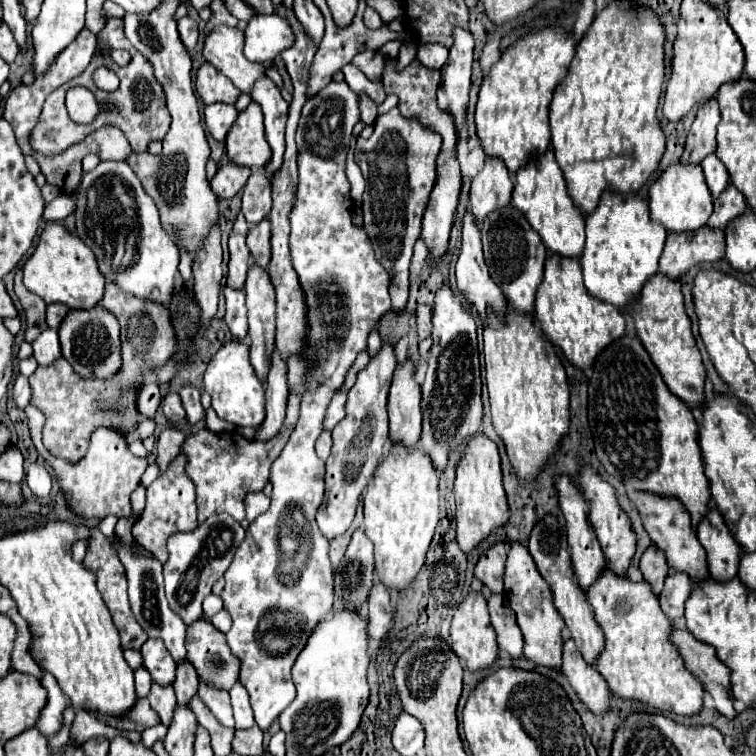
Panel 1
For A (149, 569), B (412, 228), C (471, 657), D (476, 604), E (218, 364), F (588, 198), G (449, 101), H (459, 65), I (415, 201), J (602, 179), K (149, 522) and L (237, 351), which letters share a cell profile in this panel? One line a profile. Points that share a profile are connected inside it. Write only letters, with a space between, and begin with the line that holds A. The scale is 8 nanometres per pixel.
A
B I
C D
E L
F J
G H
K

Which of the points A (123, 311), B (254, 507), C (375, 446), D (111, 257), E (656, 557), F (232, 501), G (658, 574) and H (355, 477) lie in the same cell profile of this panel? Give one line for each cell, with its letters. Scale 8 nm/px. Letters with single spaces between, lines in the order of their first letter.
A
B
C H
D
E G
F

